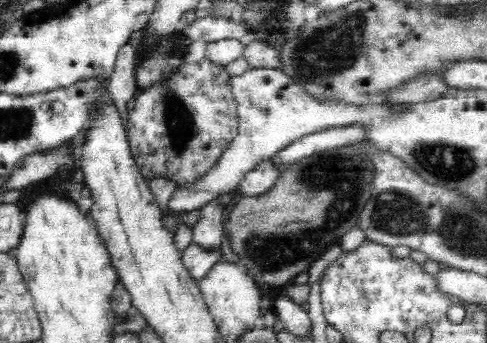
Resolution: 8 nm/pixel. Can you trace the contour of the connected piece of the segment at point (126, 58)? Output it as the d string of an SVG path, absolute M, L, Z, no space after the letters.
M126 43L118 50L118 58L114 68L114 74L108 79L106 90L108 97L116 105L122 123L126 126L127 116L126 102L138 94L138 89L134 80L134 52L135 47Z

